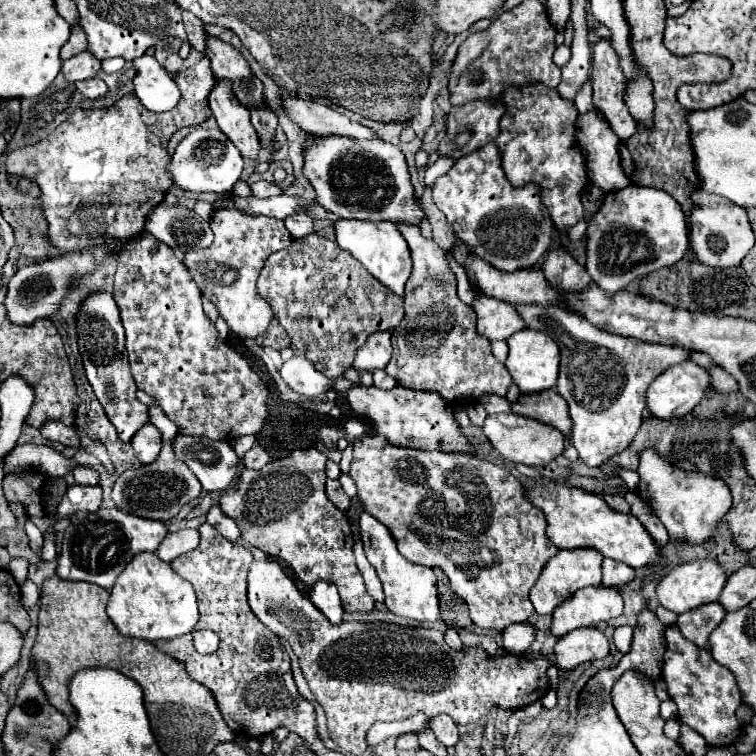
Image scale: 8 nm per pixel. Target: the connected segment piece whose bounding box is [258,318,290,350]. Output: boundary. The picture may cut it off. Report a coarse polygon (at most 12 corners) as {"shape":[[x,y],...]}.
{"shape":[[274,318],[258,338],[260,346],[282,350],[290,346],[290,336]]}

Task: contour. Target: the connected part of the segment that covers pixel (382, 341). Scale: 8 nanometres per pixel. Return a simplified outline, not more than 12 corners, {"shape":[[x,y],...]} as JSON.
{"shape":[[392,330],[374,332],[358,348],[354,368],[374,372],[392,356]]}

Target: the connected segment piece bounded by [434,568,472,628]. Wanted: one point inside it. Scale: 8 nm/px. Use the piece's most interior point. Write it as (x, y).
(454, 611)

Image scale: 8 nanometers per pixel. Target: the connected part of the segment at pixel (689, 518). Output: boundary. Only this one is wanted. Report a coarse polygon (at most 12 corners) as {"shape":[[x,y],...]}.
{"shape":[[638,454],[638,496],[700,546],[732,506],[722,480]]}

